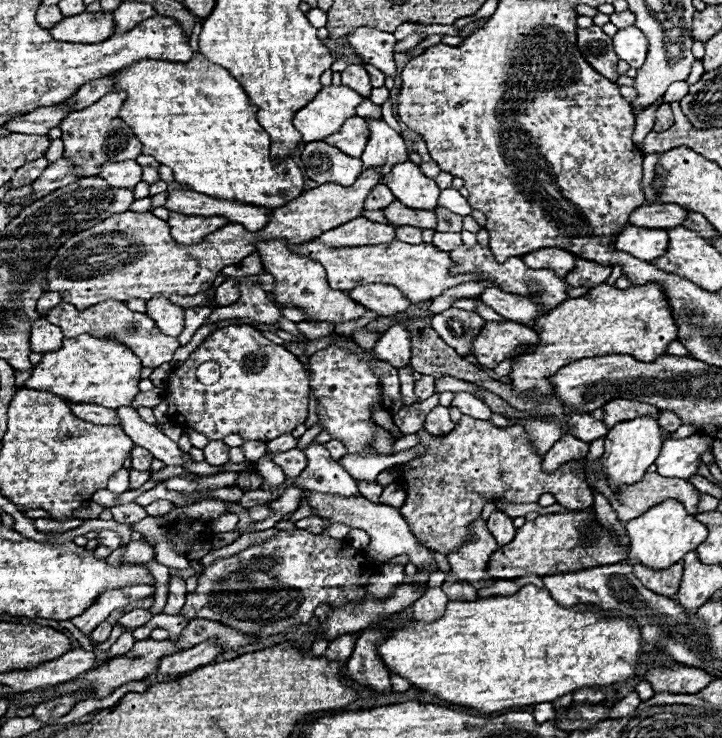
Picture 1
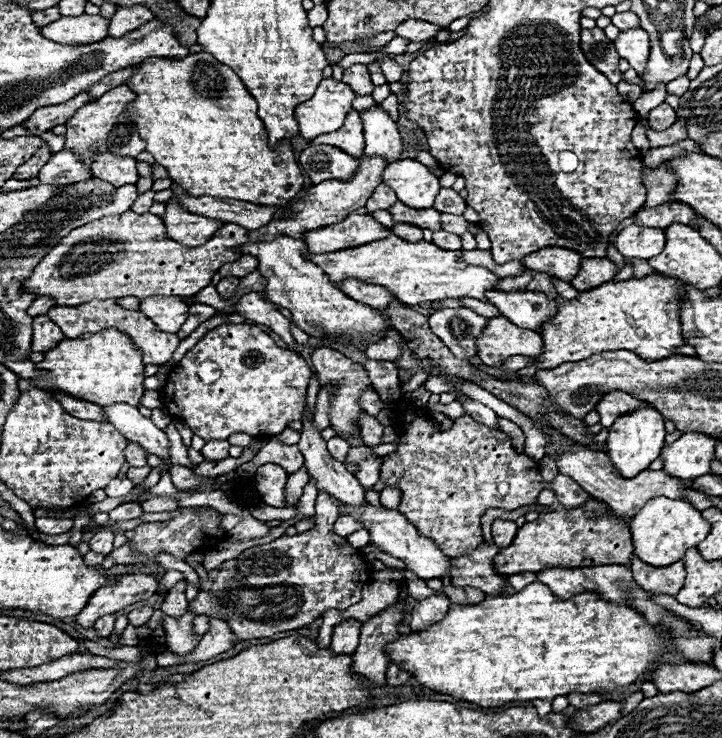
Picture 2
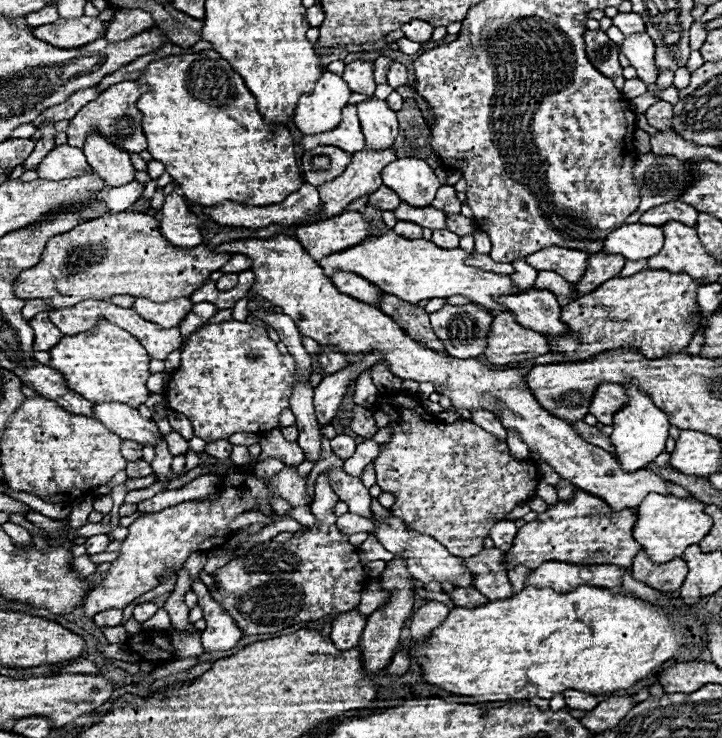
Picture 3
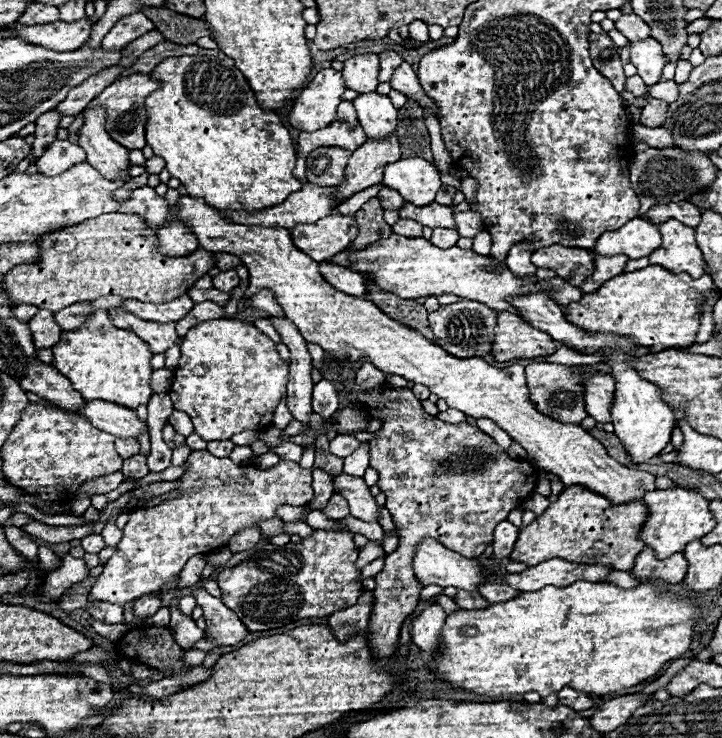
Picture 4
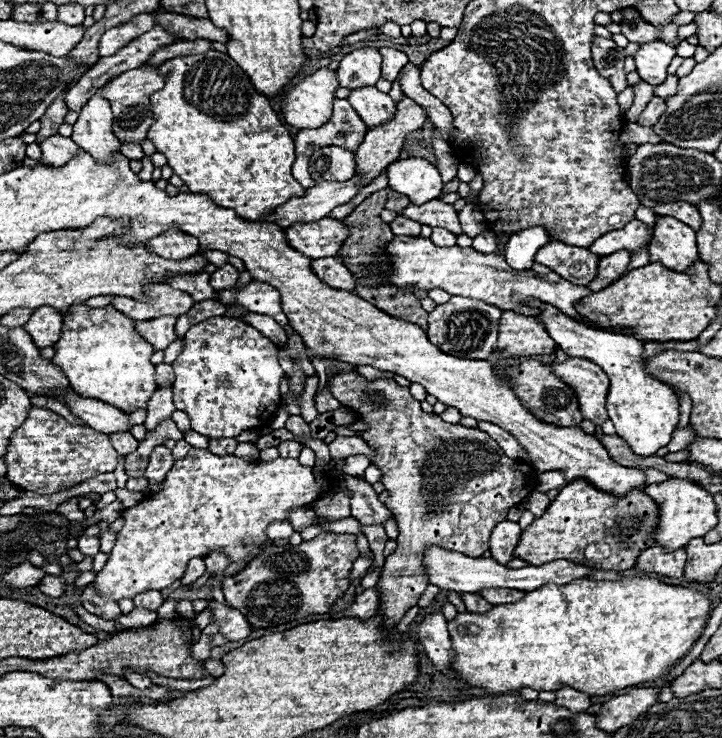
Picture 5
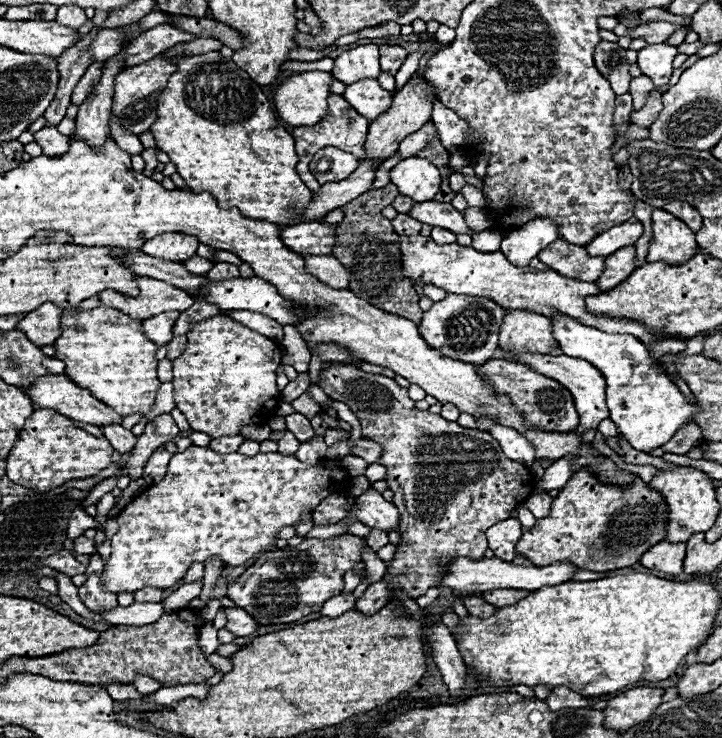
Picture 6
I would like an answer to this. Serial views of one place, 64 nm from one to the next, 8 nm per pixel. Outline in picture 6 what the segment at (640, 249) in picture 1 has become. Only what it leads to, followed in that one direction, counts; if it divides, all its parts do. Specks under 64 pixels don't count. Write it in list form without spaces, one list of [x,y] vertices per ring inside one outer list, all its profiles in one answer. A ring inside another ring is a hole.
[[[630,218],[618,226],[612,226],[612,228],[600,232],[584,248],[590,256],[610,256],[612,252],[616,252],[624,246],[632,246],[642,236],[642,232],[644,232],[642,222],[636,218]]]

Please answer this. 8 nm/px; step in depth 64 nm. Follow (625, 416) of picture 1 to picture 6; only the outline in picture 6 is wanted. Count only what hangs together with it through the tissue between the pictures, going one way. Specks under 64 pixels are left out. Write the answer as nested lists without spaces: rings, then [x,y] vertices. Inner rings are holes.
[[[522,352],[522,354],[512,354],[512,358],[520,364],[528,364],[532,370],[560,382],[566,390],[570,390],[570,394],[574,396],[574,404],[576,410],[580,414],[580,424],[576,428],[578,434],[584,434],[588,428],[598,428],[598,424],[608,418],[608,408],[604,402],[604,390],[606,390],[606,382],[602,380],[602,374],[586,364],[586,360],[578,360],[572,356],[550,356],[550,354],[540,354],[540,352]]]

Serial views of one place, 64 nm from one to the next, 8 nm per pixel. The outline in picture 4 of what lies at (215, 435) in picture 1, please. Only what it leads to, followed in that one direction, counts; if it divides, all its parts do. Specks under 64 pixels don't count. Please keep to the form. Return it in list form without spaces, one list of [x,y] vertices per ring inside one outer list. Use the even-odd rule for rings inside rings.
[[[234,318],[206,320],[190,328],[190,332],[182,338],[180,348],[182,356],[174,370],[170,398],[176,410],[182,410],[192,418],[196,434],[200,434],[206,442],[230,440],[234,434],[244,430],[264,430],[272,424],[274,410],[286,392],[288,362],[280,358],[276,344],[256,326]]]

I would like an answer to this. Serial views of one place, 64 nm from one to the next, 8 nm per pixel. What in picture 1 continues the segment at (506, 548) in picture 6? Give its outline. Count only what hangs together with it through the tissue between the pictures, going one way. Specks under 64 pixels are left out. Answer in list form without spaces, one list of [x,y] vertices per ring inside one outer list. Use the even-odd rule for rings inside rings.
[[[494,512],[488,520],[488,530],[492,532],[492,536],[496,538],[498,546],[506,546],[508,542],[512,542],[516,528],[512,524],[512,518],[506,516],[504,512]]]

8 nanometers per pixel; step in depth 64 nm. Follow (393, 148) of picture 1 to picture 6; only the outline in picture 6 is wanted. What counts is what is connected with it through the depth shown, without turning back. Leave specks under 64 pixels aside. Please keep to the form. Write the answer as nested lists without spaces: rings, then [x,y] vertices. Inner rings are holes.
[[[362,78],[358,82],[348,84],[344,96],[346,96],[346,100],[350,100],[350,104],[354,104],[354,108],[358,112],[362,112],[362,116],[366,116],[372,122],[374,116],[378,116],[386,108],[390,108],[392,92],[382,90],[376,78],[372,78],[372,80]]]

